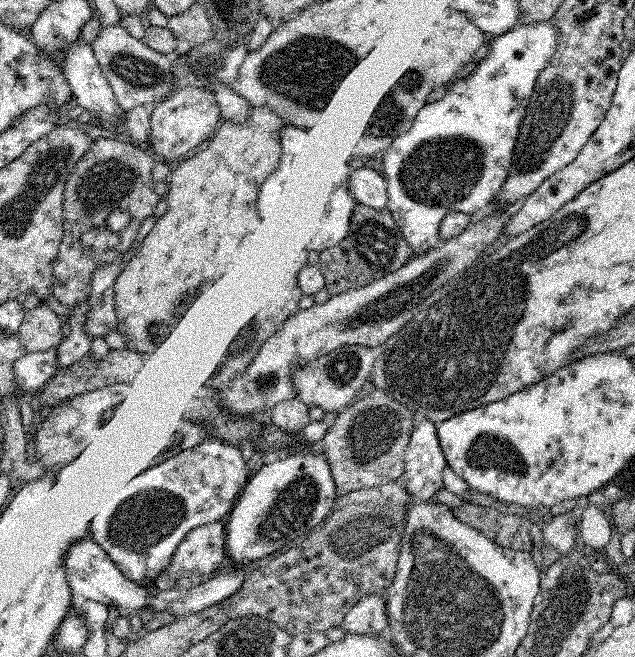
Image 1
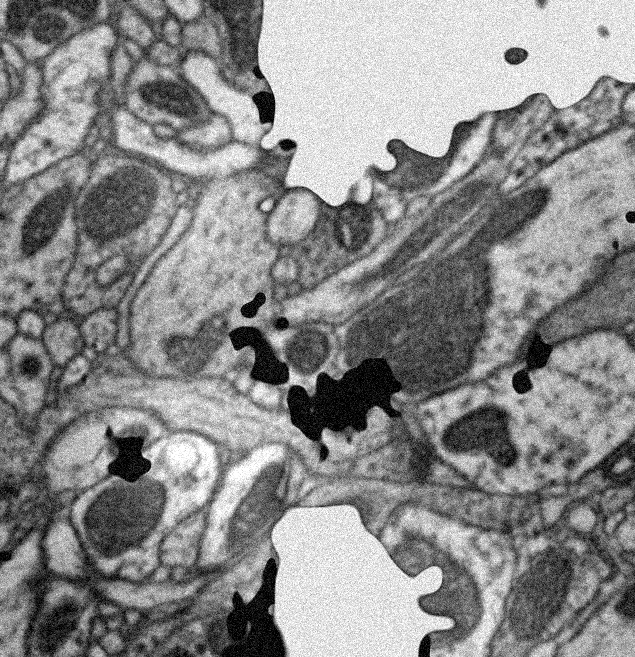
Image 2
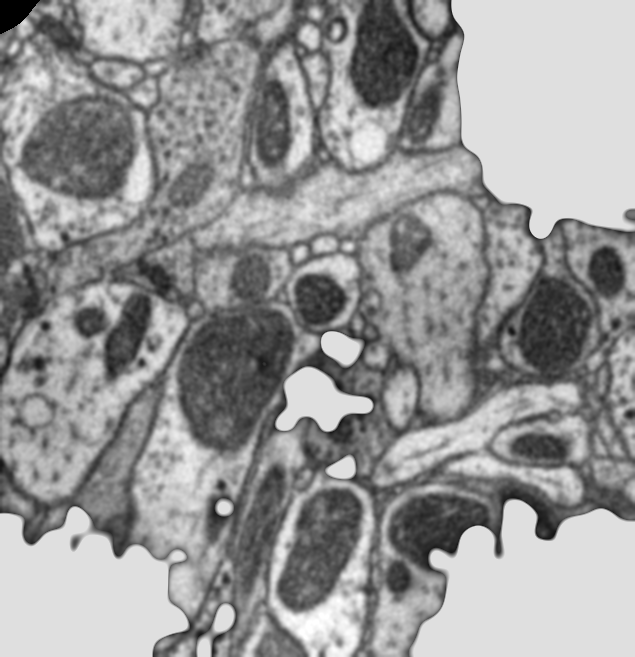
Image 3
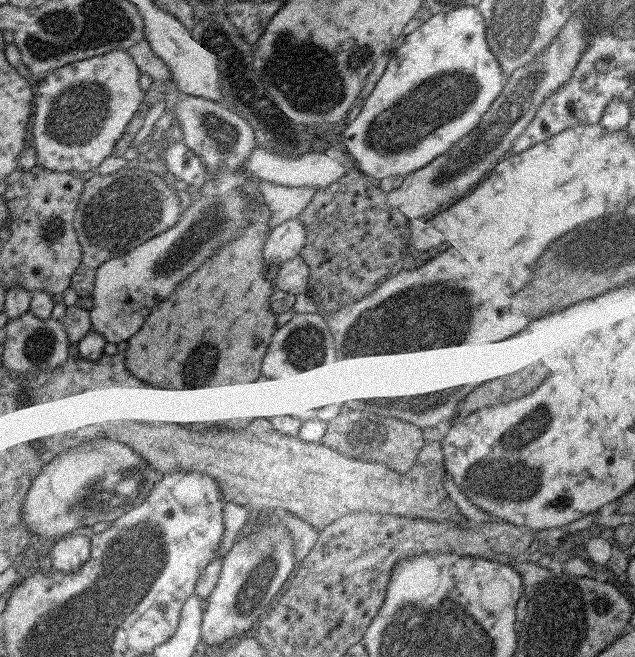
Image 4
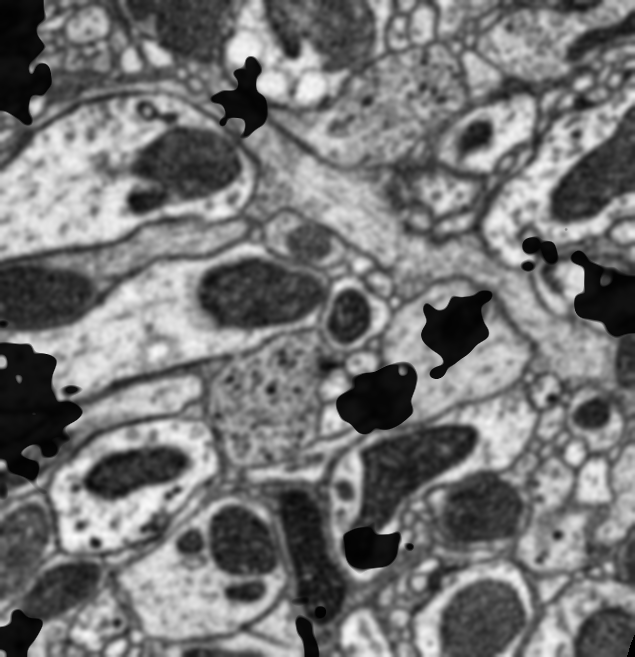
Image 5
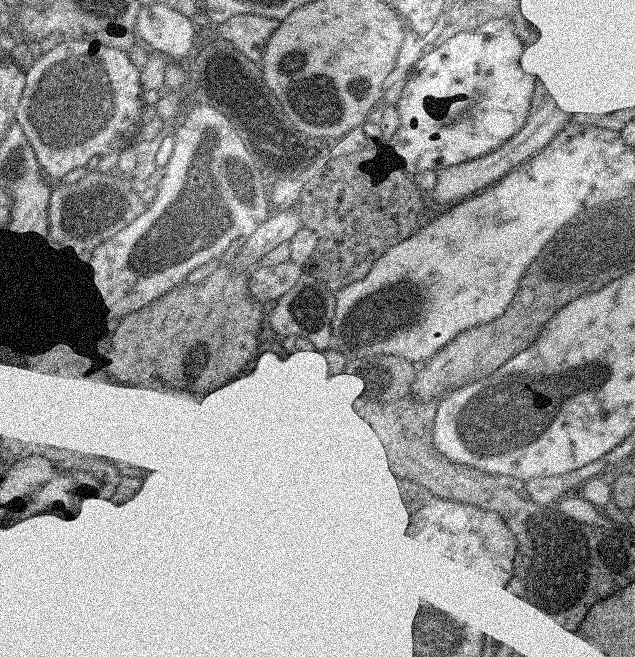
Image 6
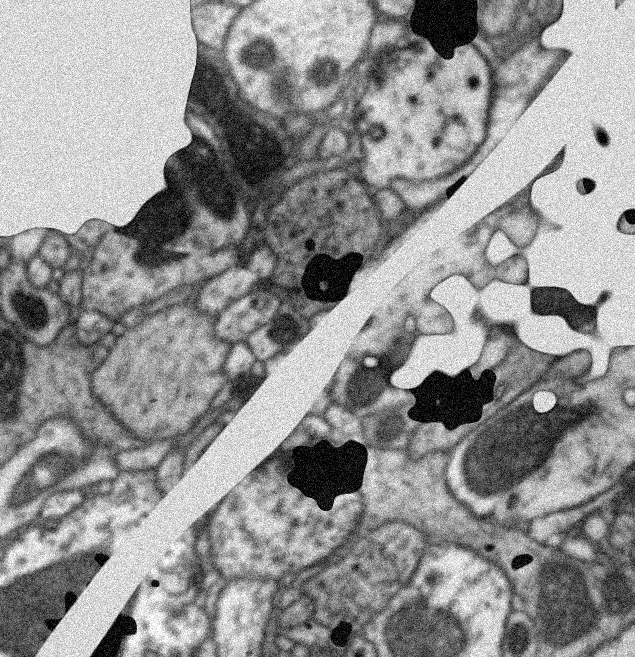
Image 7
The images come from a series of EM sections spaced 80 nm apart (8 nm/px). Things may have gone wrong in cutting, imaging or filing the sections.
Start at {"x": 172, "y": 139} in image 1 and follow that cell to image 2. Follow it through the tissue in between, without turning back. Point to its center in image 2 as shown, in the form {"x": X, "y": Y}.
{"x": 214, "y": 134}

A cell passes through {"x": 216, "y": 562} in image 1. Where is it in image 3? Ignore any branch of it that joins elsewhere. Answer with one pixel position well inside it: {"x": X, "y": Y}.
{"x": 317, "y": 66}

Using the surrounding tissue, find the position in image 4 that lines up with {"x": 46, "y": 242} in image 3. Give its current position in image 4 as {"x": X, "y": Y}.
{"x": 519, "y": 575}

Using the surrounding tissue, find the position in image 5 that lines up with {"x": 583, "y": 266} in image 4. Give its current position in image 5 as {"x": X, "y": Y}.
{"x": 38, "y": 282}

